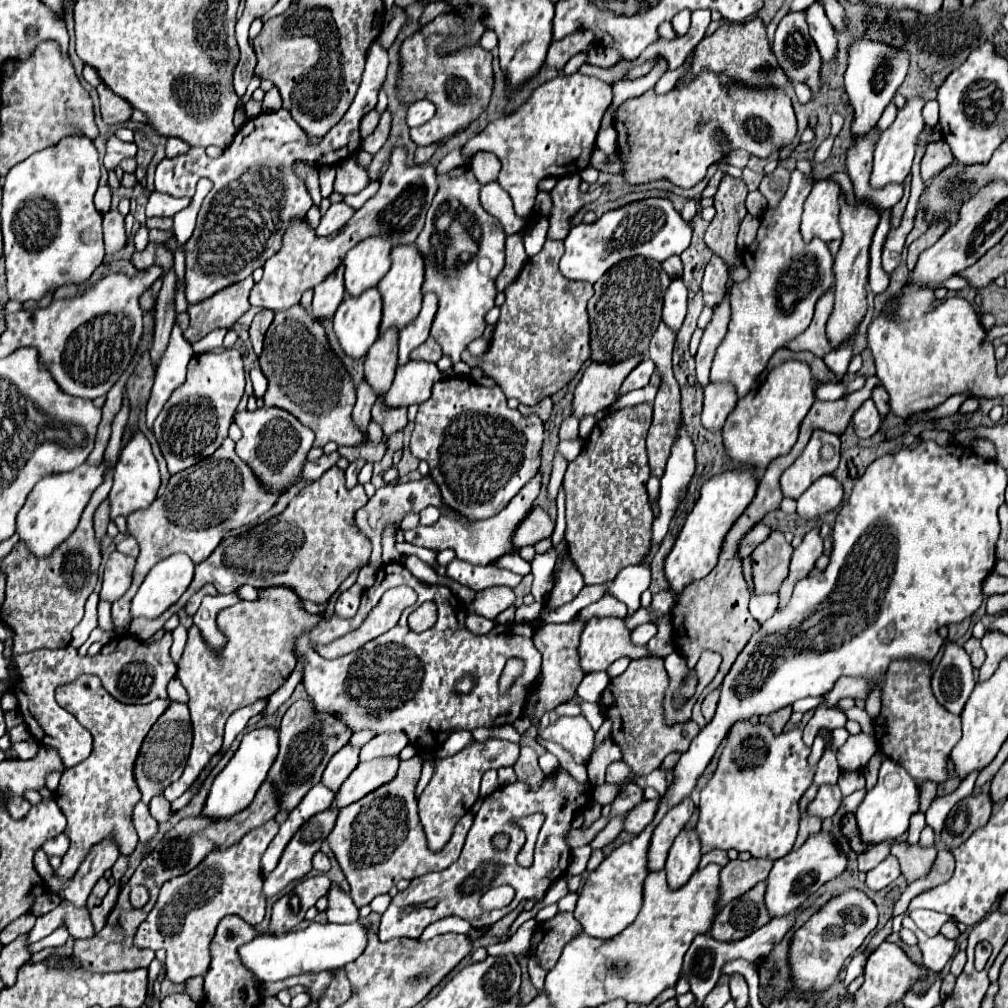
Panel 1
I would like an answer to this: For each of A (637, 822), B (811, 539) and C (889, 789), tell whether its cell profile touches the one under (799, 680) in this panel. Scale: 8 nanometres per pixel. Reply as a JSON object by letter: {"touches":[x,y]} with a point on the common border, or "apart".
{"A":{"touches":[652,818]},"B":{"touches":[792,592]},"C":"apart"}

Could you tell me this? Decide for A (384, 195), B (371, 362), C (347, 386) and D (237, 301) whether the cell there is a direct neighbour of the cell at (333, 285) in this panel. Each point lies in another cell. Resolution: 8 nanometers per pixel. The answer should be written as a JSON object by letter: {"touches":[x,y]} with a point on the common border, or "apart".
{"A":{"touches":[328,276]},"B":"apart","C":{"touches":[313,317]},"D":"apart"}

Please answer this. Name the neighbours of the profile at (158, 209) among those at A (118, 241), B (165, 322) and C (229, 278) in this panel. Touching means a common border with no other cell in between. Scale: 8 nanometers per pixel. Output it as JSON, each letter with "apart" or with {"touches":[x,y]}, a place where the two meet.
{"A":"apart","B":"apart","C":{"touches":[173,195]}}

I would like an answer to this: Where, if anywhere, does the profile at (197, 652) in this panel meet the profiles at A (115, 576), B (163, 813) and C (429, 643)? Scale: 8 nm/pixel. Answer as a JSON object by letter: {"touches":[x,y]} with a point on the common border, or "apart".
{"A":"apart","B":{"touches":[166,797]},"C":{"touches":[302,634]}}

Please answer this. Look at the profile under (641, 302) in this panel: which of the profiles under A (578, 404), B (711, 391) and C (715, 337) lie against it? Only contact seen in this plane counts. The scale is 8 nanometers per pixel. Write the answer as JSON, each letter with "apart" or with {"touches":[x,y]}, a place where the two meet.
{"A":{"touches":[618,363]},"B":"apart","C":"apart"}

